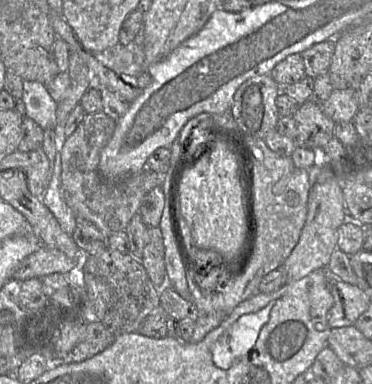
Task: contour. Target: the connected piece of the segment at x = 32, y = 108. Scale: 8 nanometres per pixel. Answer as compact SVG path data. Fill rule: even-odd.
M24 80L22 100L26 107L25 117L33 119L43 130L55 129L58 103L51 97L46 85Z

